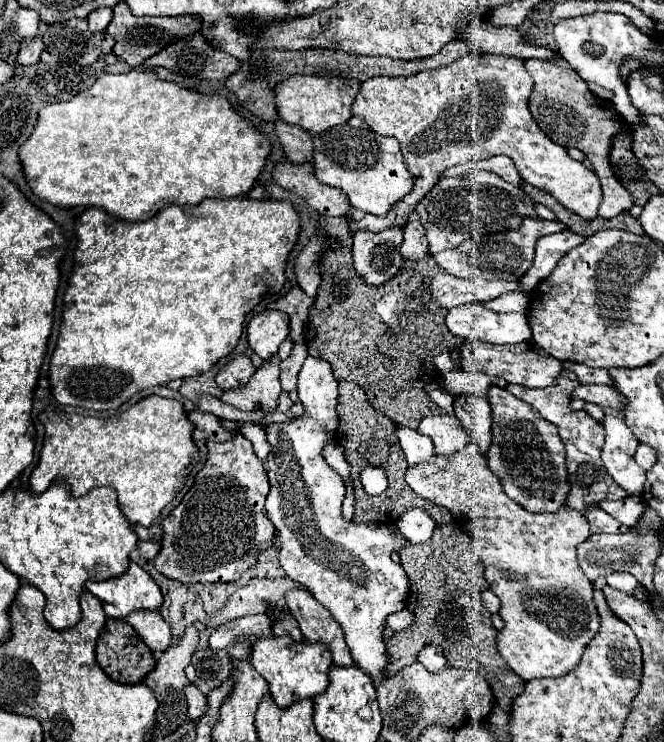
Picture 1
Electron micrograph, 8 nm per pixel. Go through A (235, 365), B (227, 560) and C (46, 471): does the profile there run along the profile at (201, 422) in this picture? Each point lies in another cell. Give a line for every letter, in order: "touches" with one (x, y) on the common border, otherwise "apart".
A: apart
B: touches (223, 441)
C: touches (194, 428)

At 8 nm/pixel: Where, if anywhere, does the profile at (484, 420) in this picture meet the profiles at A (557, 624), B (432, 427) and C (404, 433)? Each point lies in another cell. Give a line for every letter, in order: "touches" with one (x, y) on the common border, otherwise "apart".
A: touches (477, 445)
B: touches (463, 425)
C: apart

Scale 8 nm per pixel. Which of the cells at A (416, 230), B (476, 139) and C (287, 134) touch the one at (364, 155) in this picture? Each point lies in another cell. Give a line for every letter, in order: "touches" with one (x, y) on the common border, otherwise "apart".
A: apart
B: touches (405, 164)
C: touches (313, 149)

